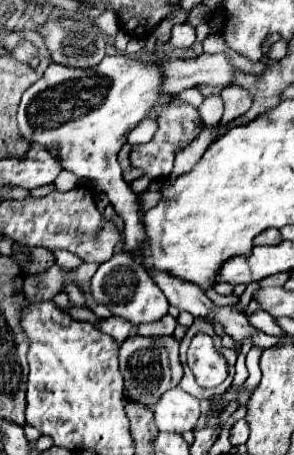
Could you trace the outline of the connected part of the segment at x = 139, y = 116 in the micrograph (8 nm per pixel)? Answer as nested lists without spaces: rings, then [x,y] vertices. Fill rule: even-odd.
[[[116,55],[116,57],[104,57],[100,65],[92,69],[72,69],[58,63],[50,63],[46,73],[22,95],[20,107],[18,107],[18,129],[24,139],[30,143],[44,145],[54,153],[54,157],[60,161],[62,169],[72,171],[76,177],[90,181],[96,191],[108,195],[110,203],[114,205],[114,211],[124,219],[124,235],[126,235],[126,249],[138,249],[146,237],[144,237],[144,225],[140,221],[142,209],[138,203],[138,195],[132,193],[130,185],[122,179],[122,169],[116,161],[116,153],[126,143],[128,131],[140,123],[150,111],[158,105],[160,99],[160,85],[162,85],[162,69],[156,63],[142,63],[132,59],[130,55]],[[100,109],[100,115],[90,115],[92,111]]]

